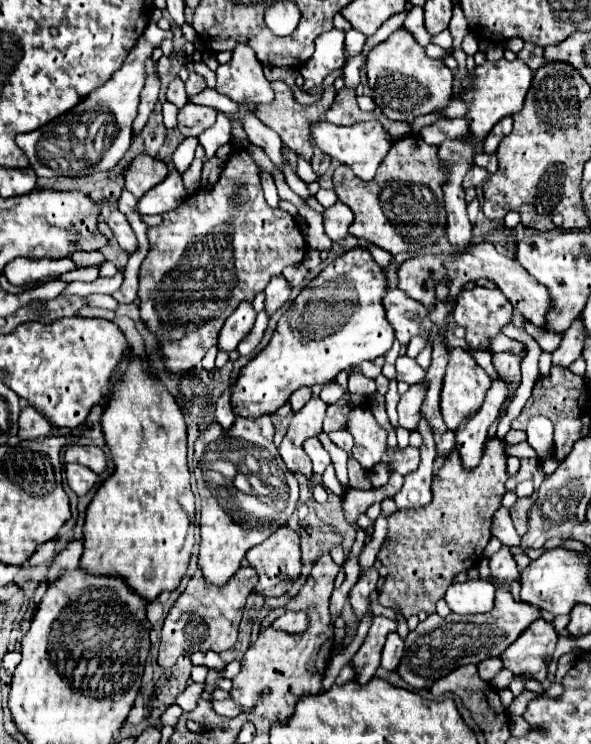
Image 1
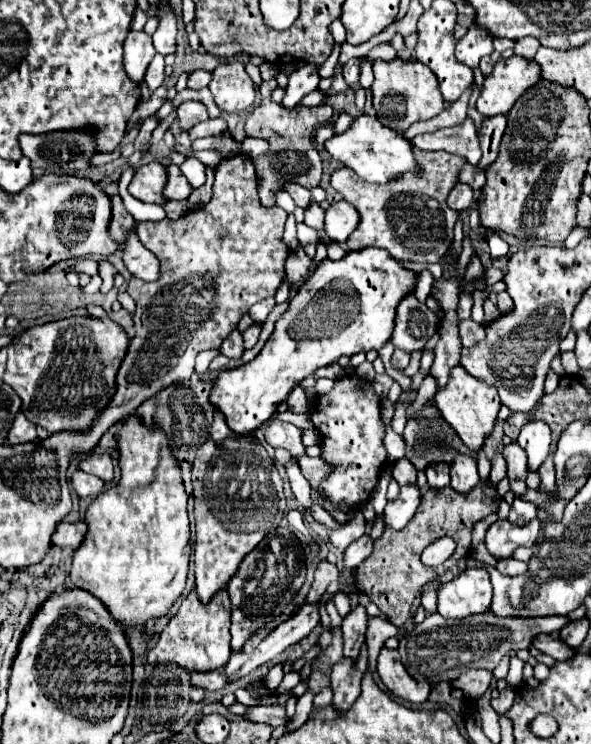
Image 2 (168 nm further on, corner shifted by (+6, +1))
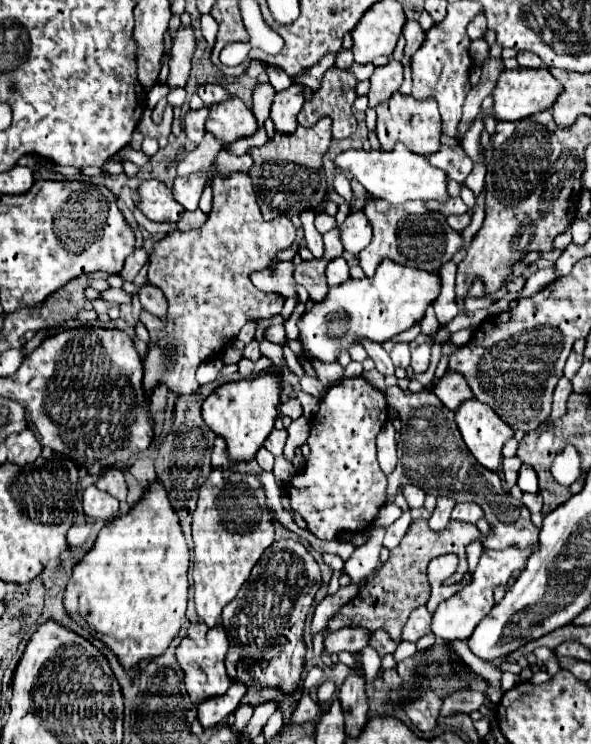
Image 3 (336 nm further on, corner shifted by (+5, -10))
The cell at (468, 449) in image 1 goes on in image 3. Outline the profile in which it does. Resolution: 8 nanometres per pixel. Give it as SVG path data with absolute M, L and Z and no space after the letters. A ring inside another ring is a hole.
M459 503L451 513L451 519L461 523L477 523L481 517L483 517L483 511L475 503Z

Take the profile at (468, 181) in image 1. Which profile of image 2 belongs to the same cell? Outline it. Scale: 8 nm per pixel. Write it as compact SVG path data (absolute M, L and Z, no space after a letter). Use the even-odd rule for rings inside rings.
M458 182L458 184L452 188L450 196L448 196L450 208L454 208L454 210L466 210L466 208L470 206L470 202L472 202L472 188L470 188L468 184Z

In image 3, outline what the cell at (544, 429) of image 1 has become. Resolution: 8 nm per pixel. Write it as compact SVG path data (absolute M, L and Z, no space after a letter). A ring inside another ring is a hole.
M521 465L517 485L519 485L519 489L523 493L535 493L537 491L537 474L535 469L529 467L529 465Z

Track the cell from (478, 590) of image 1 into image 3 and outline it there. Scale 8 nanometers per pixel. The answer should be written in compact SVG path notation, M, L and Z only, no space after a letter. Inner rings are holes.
M539 545L527 547L527 549L517 549L517 547L509 547L503 551L491 551L491 549L483 549L479 565L473 573L473 581L463 587L463 591L459 591L455 597L441 601L437 611L433 613L433 623L431 623L431 631L435 633L435 637L443 639L443 641L455 641L455 639L469 639L473 629L479 625L479 621L493 609L493 589L499 585L505 585L509 581L509 577L513 575L515 569L523 569L529 555L537 553Z

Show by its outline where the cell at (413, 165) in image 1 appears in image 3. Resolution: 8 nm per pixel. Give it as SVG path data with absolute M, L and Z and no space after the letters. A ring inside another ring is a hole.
M375 199L375 203L367 205L365 215L373 227L373 239L371 243L359 253L361 269L367 277L375 275L375 269L383 259L391 259L405 267L415 267L423 271L439 271L445 261L449 261L461 247L463 241L457 231L451 231L447 227L445 215L441 213L429 213L423 205L415 205L415 213L407 211L405 207L395 207L387 201Z

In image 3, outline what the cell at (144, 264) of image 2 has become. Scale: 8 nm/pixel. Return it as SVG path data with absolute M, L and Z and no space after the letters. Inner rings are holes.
M145 285L137 295L139 295L139 301L141 301L145 311L155 315L157 319L159 317L167 319L167 299L165 299L161 289L157 289L153 285Z

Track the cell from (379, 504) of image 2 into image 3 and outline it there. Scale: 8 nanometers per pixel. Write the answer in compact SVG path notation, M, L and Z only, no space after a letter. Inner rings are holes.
M397 385L385 391L387 403L401 413L401 441L397 445L397 469L387 477L387 497L397 495L399 485L415 483L425 493L433 497L453 497L457 503L477 503L485 519L491 525L489 535L483 541L485 549L507 549L507 547L529 547L539 541L539 529L531 523L531 513L521 499L513 499L507 493L505 483L493 471L487 471L467 449L459 427L455 423L455 413L443 407L443 403L431 393L411 393L401 391Z

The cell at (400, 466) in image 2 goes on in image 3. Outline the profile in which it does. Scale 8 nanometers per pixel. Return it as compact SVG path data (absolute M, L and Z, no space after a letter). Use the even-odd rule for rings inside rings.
M407 485L407 487L403 487L403 495L405 495L405 499L407 499L407 503L409 503L409 507L413 509L417 509L417 507L423 507L423 503L425 503L425 491L423 489L419 489L417 485Z

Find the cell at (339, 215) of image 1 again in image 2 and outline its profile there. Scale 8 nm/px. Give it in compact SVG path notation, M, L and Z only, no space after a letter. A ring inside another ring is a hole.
M344 200L330 204L330 208L326 210L326 218L324 218L324 232L328 234L328 238L342 244L346 242L346 238L356 226L358 226L356 208L352 208Z

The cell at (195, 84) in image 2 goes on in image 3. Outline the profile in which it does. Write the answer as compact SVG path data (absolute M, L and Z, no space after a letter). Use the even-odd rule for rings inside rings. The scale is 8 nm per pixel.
M203 85L203 87L199 87L197 93L199 93L199 97L203 99L203 103L207 107L217 105L217 103L223 103L225 99L229 99L229 91L223 89L221 85Z

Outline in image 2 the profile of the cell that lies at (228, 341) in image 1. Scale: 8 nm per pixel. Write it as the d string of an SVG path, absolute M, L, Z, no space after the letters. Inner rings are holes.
M234 328L234 330L222 340L222 344L220 344L220 354L238 360L238 358L242 356L242 352L244 352L244 346L242 346L242 334L240 334L238 328Z

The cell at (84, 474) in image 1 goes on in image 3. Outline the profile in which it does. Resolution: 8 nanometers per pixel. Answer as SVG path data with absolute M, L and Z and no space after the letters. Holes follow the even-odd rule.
M89 485L83 491L83 509L89 517L111 521L119 511L119 501L109 493L99 491L95 485Z

